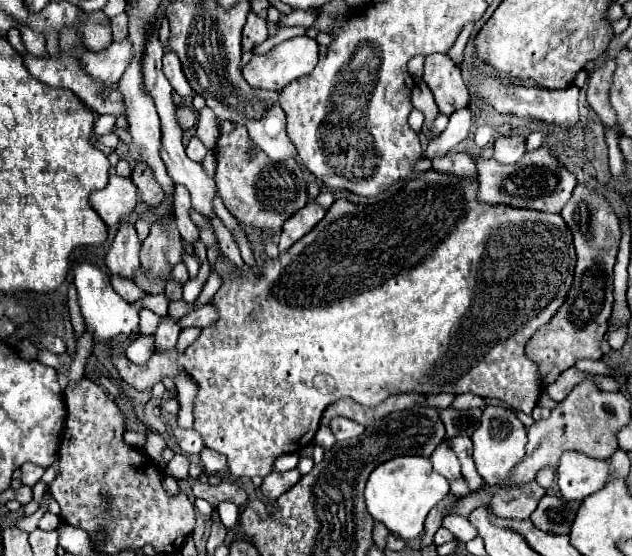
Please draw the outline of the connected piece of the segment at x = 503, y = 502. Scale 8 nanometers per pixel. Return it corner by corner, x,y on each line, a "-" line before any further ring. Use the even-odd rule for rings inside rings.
533,480
515,490
499,490
493,496
491,512
501,518
529,518
537,508
539,500
545,496
545,490

